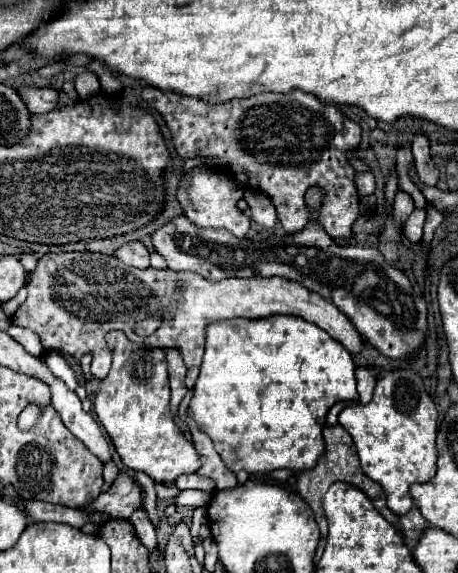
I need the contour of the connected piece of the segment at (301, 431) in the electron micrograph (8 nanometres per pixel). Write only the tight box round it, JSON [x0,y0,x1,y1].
[189,315,357,473]

